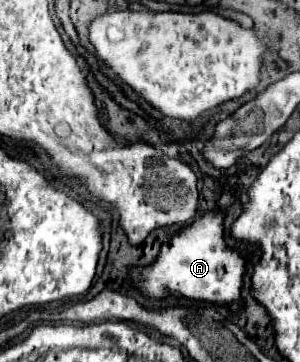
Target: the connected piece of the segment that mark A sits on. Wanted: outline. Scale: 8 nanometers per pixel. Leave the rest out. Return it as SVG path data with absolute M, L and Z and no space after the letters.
M206 213L192 227L184 229L178 237L172 237L160 249L160 255L152 265L130 271L134 285L150 297L184 295L196 301L226 303L232 311L238 311L242 303L240 285L244 275L244 257L224 245L222 219L222 213Z

